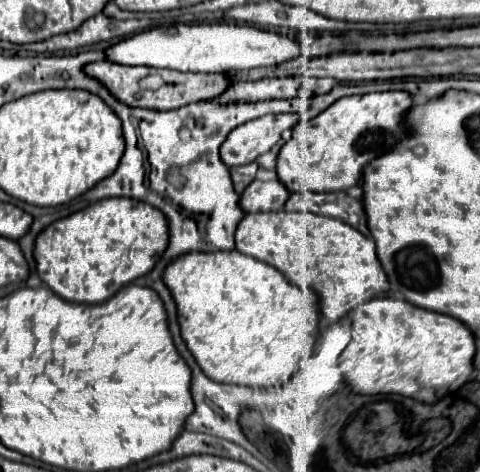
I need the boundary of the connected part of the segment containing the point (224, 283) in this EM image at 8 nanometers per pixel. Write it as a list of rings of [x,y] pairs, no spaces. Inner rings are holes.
[[[236,250],[232,252],[190,252],[186,256],[176,258],[164,272],[164,280],[166,286],[170,288],[176,304],[178,304],[178,322],[180,322],[180,330],[182,330],[182,338],[188,346],[188,350],[194,354],[196,362],[200,364],[200,368],[204,370],[204,374],[216,382],[222,384],[238,384],[238,386],[248,386],[248,388],[276,388],[286,384],[296,372],[298,372],[298,362],[300,358],[312,354],[316,350],[316,342],[318,342],[318,332],[320,332],[320,300],[312,290],[302,290],[296,284],[292,284],[290,280],[286,280],[286,276],[278,270],[274,270],[270,264],[264,264],[256,258],[248,258],[246,254],[238,254]]]

